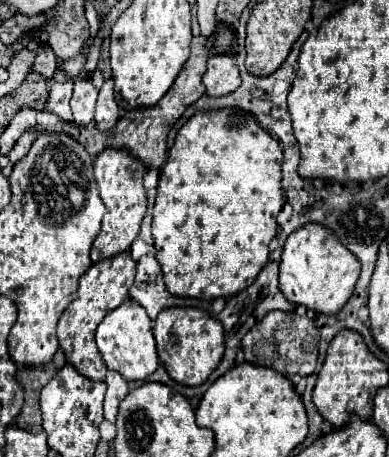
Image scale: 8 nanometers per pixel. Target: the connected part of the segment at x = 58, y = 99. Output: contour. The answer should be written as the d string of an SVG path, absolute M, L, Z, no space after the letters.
M57 69L51 81L51 91L49 91L49 101L47 101L47 109L55 115L59 115L63 121L73 121L71 117L71 101L73 95L73 77L67 75L65 71Z

